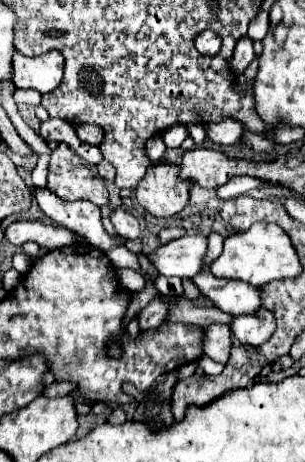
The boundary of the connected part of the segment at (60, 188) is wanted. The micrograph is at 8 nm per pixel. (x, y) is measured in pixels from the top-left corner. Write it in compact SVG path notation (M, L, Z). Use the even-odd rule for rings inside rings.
M60 143L60 147L52 151L48 189L64 201L86 199L98 207L108 201L104 179L100 179L66 143Z

